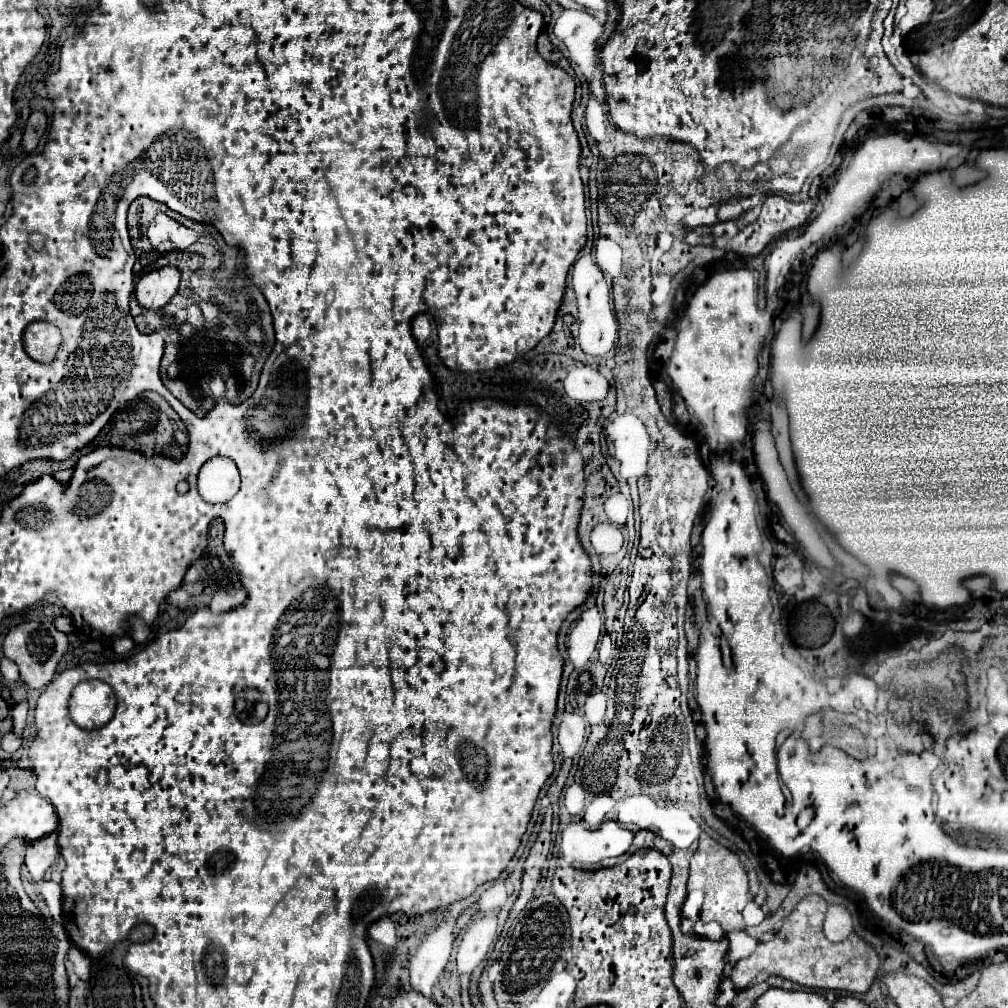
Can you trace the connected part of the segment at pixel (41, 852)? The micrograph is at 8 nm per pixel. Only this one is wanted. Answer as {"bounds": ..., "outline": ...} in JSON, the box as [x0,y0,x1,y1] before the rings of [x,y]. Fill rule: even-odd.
{"bounds":[25,833,59,875],"outline":[[[49,833],[47,837],[41,837],[39,841],[29,843],[27,855],[25,855],[25,867],[33,875],[43,873],[55,863],[57,853],[59,853],[59,849],[57,849],[57,833]]]}

